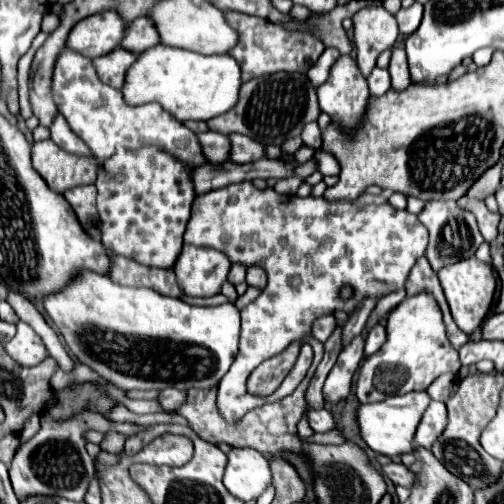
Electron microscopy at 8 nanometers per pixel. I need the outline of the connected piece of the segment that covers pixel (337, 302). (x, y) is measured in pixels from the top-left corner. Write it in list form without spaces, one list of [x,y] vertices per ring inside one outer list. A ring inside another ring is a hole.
[[[238,182],[238,184],[228,184],[226,188],[216,188],[206,194],[200,194],[192,202],[192,212],[190,212],[190,220],[184,234],[184,244],[210,246],[214,250],[224,252],[232,264],[244,264],[246,268],[258,266],[268,276],[264,297],[257,297],[240,312],[240,350],[232,368],[226,372],[226,376],[218,384],[218,396],[216,396],[218,412],[220,416],[224,416],[224,420],[234,424],[248,410],[258,408],[268,402],[282,400],[302,382],[302,378],[306,376],[312,364],[312,348],[308,346],[306,338],[312,334],[314,320],[318,320],[324,314],[334,314],[336,310],[350,314],[366,298],[380,300],[392,292],[402,290],[410,268],[426,252],[428,230],[420,224],[420,220],[414,214],[410,214],[408,210],[396,210],[390,204],[380,204],[380,206],[366,204],[364,208],[360,208],[356,200],[330,202],[330,200],[324,200],[322,196],[300,198],[294,194],[278,194],[274,188],[258,190],[252,182]],[[342,284],[350,284],[356,290],[352,300],[340,298],[338,290]],[[292,342],[302,344],[302,350],[298,356],[298,372],[290,372],[286,380],[280,384],[280,388],[266,398],[248,394],[246,378],[250,376],[250,372],[264,360],[280,354]]]

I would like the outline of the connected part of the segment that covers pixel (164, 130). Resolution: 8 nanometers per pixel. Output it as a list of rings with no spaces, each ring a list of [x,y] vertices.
[[[64,48],[62,54],[58,56],[52,92],[58,112],[66,118],[70,128],[88,144],[88,148],[98,160],[106,160],[108,156],[112,156],[112,152],[118,146],[124,146],[128,150],[136,150],[142,146],[156,146],[170,152],[190,168],[198,168],[200,164],[206,162],[198,136],[192,130],[188,130],[168,112],[164,112],[162,106],[156,102],[142,106],[128,106],[120,90],[98,80],[92,60],[70,48]]]

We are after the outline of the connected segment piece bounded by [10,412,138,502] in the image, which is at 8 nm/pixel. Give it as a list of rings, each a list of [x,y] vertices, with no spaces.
[[[42,416],[42,428],[40,432],[22,444],[10,464],[10,480],[12,488],[18,496],[18,500],[24,500],[28,496],[62,496],[74,502],[82,502],[84,494],[88,490],[90,480],[96,476],[94,462],[90,454],[86,452],[86,438],[82,436],[84,430],[100,430],[108,432],[110,428],[122,434],[132,434],[138,428],[132,424],[114,424],[108,422],[102,416],[76,416],[76,420],[48,420],[48,416]]]

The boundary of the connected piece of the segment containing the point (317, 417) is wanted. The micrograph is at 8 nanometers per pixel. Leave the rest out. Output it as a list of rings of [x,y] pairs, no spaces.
[[[322,408],[318,412],[310,412],[308,414],[308,422],[310,422],[314,432],[328,432],[328,430],[336,428],[336,422],[334,422],[332,414],[326,408]]]

